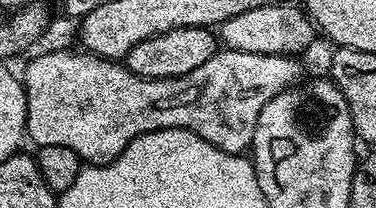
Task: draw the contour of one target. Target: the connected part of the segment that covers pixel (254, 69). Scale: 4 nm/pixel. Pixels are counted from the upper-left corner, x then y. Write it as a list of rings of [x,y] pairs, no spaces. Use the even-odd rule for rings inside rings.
[[[71,47],[60,51],[52,51],[51,54],[40,55],[39,57],[30,57],[27,60],[26,70],[21,70],[20,80],[23,87],[26,88],[26,137],[29,140],[34,140],[35,146],[38,147],[43,145],[48,147],[68,147],[71,151],[76,151],[76,155],[82,158],[83,162],[91,165],[106,165],[110,161],[114,161],[122,154],[124,147],[128,147],[128,143],[132,143],[132,139],[136,139],[145,133],[160,131],[161,129],[187,129],[200,139],[204,139],[224,151],[245,154],[253,146],[256,123],[260,119],[260,111],[264,111],[264,105],[276,95],[280,95],[291,88],[301,78],[298,76],[302,73],[302,65],[298,62],[301,60],[294,57],[252,55],[248,51],[223,48],[221,51],[214,53],[212,59],[208,59],[208,63],[196,67],[196,72],[198,73],[198,105],[186,105],[186,81],[183,77],[163,77],[161,79],[157,77],[141,77],[133,73],[131,69],[127,69],[125,64],[119,63],[117,60],[98,57],[96,54],[87,51],[79,51],[80,53],[77,53],[76,50],[78,49]]]

